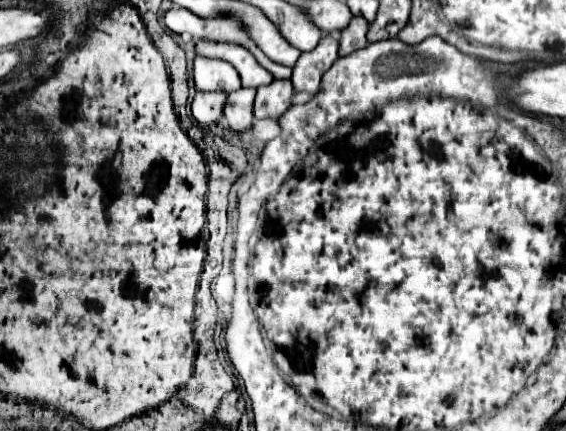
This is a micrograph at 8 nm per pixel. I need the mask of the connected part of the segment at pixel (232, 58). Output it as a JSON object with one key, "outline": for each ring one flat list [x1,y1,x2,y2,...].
{"outline":[[196,43,196,55,204,55,210,59,222,59,234,65,234,69,240,73,242,87,262,87,272,83,272,75,258,65,254,55,246,51,244,47,232,45,232,43]]}

